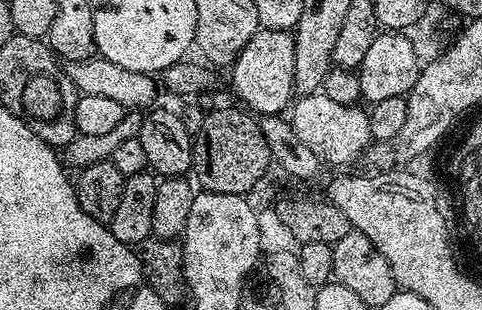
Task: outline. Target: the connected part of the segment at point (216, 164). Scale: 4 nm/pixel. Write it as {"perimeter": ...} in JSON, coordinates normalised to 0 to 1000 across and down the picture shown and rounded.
{"perimeter":[[[454,345],[448,358],[432,355],[423,368],[417,416],[400,435],[396,552],[405,565],[402,587],[423,616],[510,632],[552,571],[554,548],[564,548],[566,516],[550,429],[541,429],[537,413],[537,384],[519,355],[488,345]]]}

